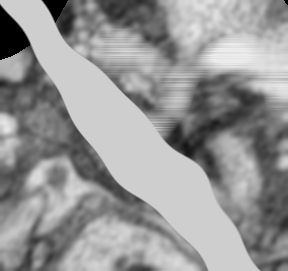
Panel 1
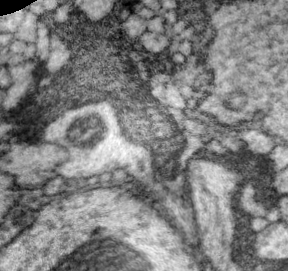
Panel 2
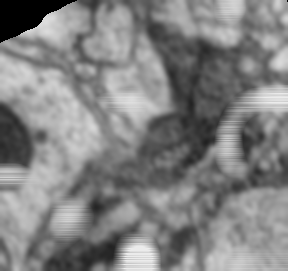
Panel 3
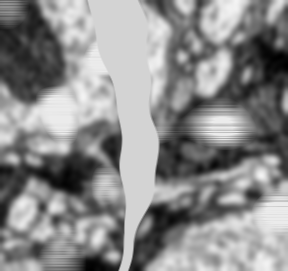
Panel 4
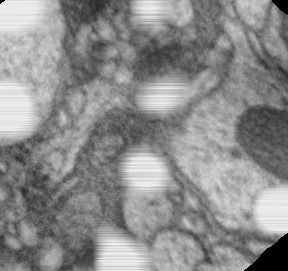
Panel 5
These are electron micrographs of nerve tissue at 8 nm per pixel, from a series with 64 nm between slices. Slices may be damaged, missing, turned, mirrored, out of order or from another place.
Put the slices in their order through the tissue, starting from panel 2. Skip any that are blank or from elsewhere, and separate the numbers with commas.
2, 1, 3, 5, 4

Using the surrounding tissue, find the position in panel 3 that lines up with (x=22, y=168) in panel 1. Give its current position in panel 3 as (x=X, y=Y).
(x=153, y=28)

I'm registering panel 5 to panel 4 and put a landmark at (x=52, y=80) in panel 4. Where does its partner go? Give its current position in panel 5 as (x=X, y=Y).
(x=246, y=137)

